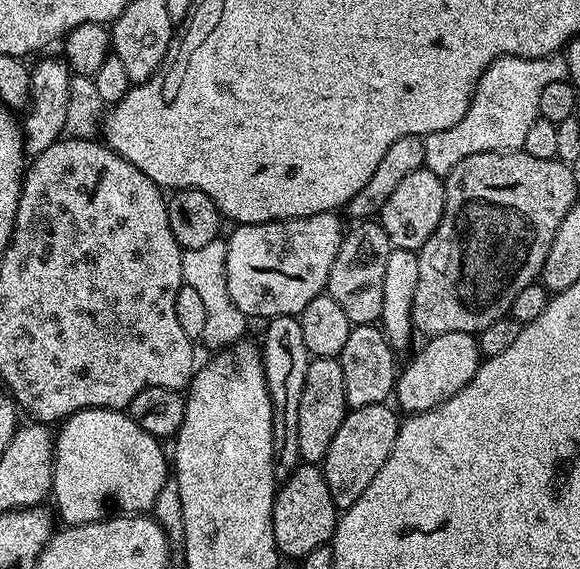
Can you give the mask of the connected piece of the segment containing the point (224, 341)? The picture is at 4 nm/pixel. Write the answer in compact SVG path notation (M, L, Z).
M216 239L203 248L186 249L182 255L183 284L193 288L204 303L204 330L199 337L200 344L204 344L210 351L230 348L238 344L244 337L249 324L247 315L240 311L233 299L229 299L227 287L227 244L224 240Z

